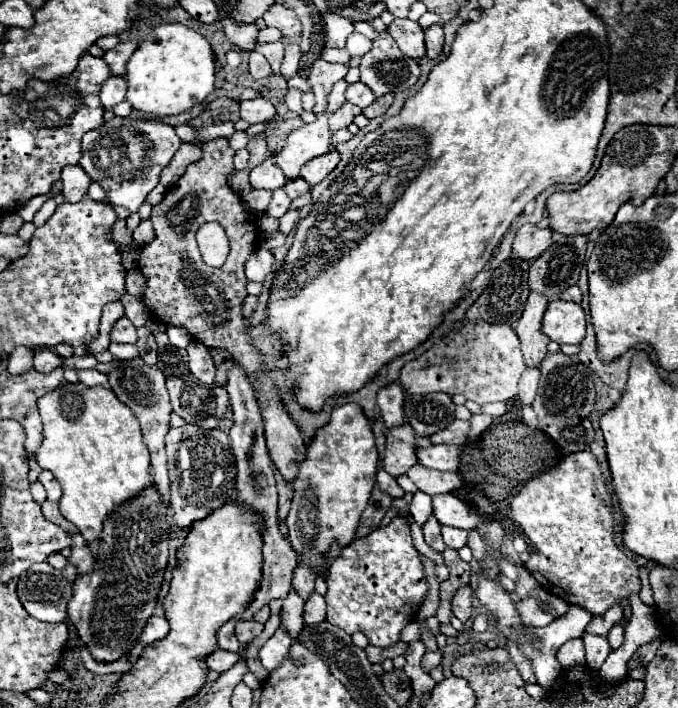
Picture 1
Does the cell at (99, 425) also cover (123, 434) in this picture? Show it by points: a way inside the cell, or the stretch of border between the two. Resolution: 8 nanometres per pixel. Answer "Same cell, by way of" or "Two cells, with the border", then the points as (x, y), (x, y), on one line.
Same cell, by way of (100, 439), (118, 442)

